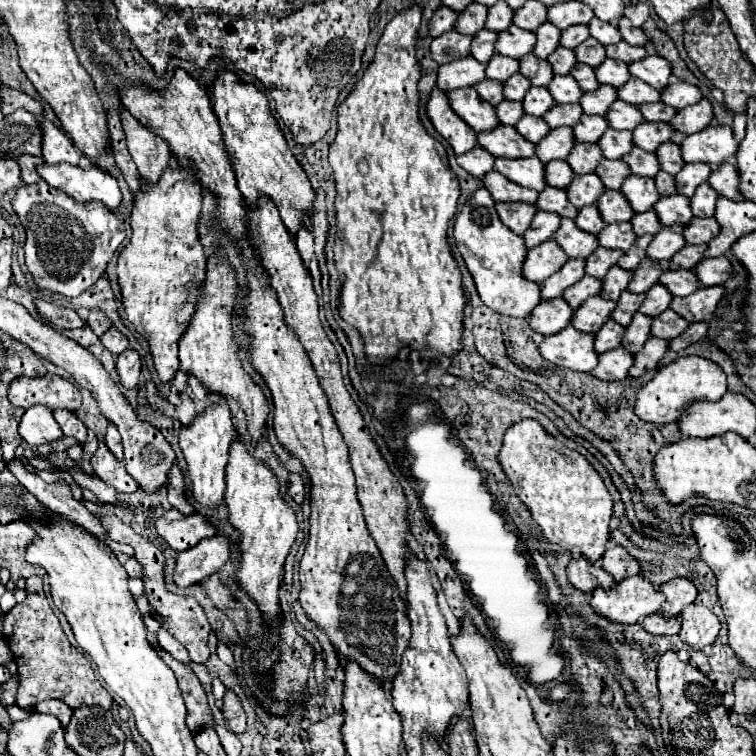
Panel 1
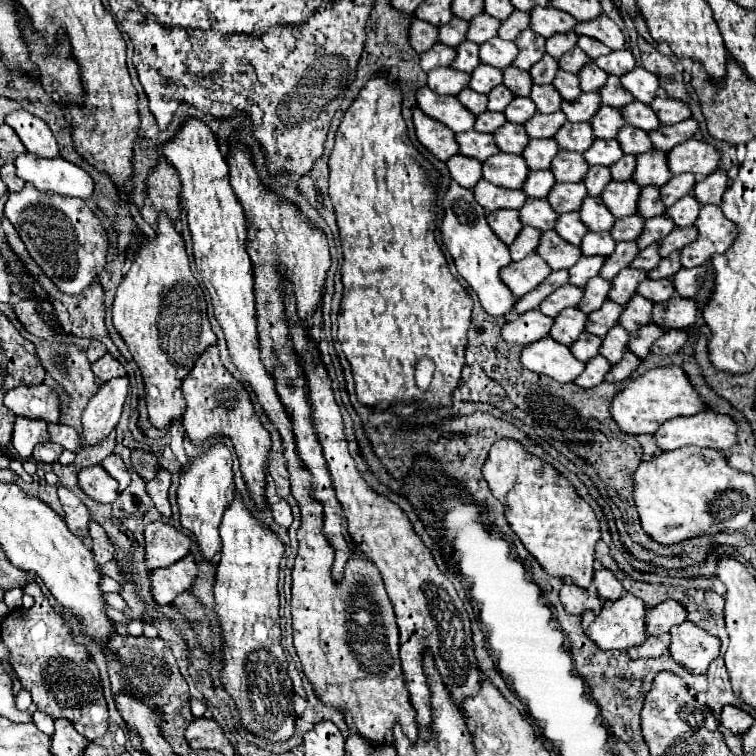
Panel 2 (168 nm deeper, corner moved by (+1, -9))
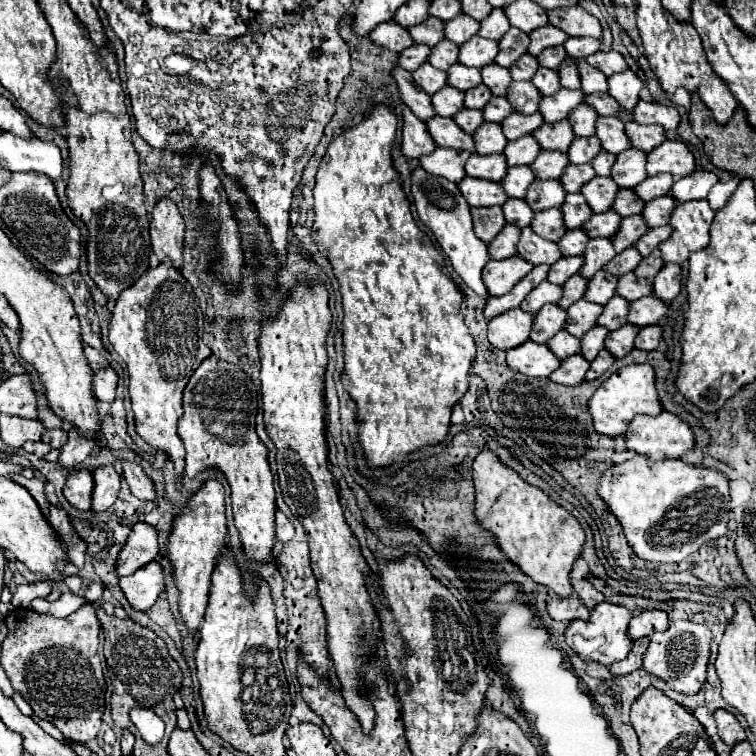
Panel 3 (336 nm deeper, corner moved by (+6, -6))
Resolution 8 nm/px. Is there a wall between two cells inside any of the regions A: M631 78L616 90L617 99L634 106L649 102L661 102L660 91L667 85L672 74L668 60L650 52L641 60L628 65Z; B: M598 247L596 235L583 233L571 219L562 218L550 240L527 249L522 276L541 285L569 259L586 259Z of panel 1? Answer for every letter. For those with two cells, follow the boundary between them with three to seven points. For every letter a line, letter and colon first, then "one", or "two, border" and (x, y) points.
A: two, border (631, 77), (638, 77), (659, 91)
B: two, border (553, 238), (554, 243), (569, 258)

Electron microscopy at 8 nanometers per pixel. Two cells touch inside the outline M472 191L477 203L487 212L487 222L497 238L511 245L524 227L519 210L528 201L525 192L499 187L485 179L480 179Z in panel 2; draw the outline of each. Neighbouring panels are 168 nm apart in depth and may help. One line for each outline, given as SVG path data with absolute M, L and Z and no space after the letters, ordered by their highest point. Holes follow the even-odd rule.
M480 179L472 189L474 197L485 212L497 210L520 210L528 201L523 190L507 189Z
M497 210L487 212L487 222L502 243L511 245L524 225L521 223L519 210Z

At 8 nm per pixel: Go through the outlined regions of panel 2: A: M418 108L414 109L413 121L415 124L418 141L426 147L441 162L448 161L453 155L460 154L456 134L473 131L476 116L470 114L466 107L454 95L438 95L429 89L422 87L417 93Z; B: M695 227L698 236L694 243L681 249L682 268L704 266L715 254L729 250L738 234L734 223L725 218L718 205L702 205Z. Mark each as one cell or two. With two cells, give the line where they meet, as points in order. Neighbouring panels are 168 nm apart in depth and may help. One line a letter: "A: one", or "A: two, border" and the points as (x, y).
A: two, border (418, 108), (437, 120), (456, 133)
B: one

